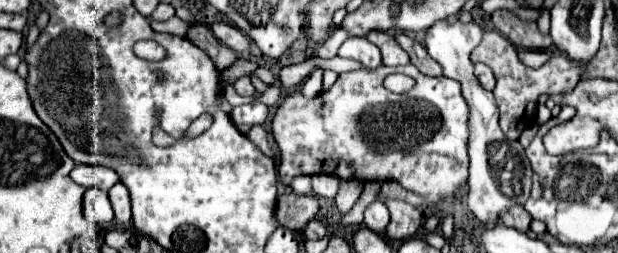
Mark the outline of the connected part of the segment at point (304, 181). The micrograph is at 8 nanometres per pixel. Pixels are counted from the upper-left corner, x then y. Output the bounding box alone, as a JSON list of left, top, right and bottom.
[290,176,314,196]

